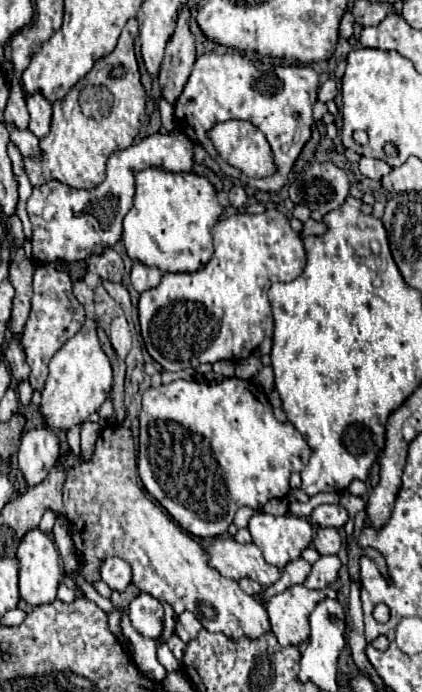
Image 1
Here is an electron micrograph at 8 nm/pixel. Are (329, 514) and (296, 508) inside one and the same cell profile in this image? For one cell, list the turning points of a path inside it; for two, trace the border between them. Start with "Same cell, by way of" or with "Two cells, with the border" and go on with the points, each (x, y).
Two cells, with the border (309, 519), (309, 517), (312, 515), (312, 512), (314, 511), (314, 508), (317, 508), (319, 505), (325, 503), (339, 505), (341, 503)

